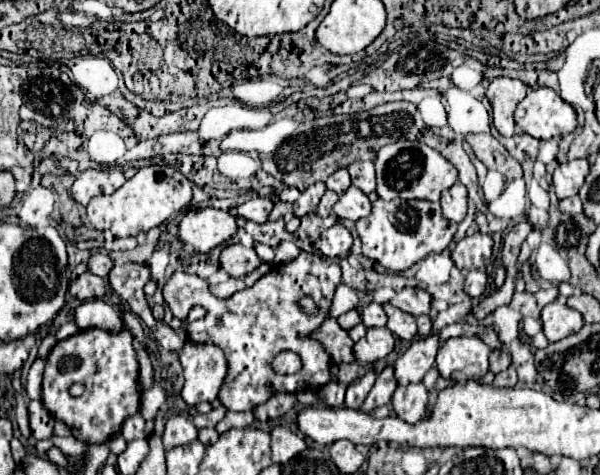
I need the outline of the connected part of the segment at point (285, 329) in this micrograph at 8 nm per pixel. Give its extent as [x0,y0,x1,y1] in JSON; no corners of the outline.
[163,252,339,410]

